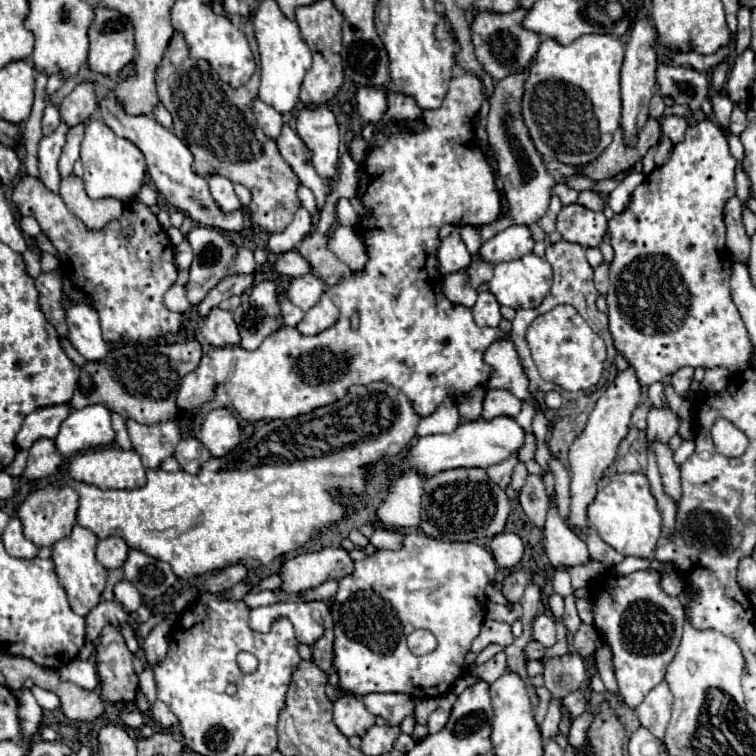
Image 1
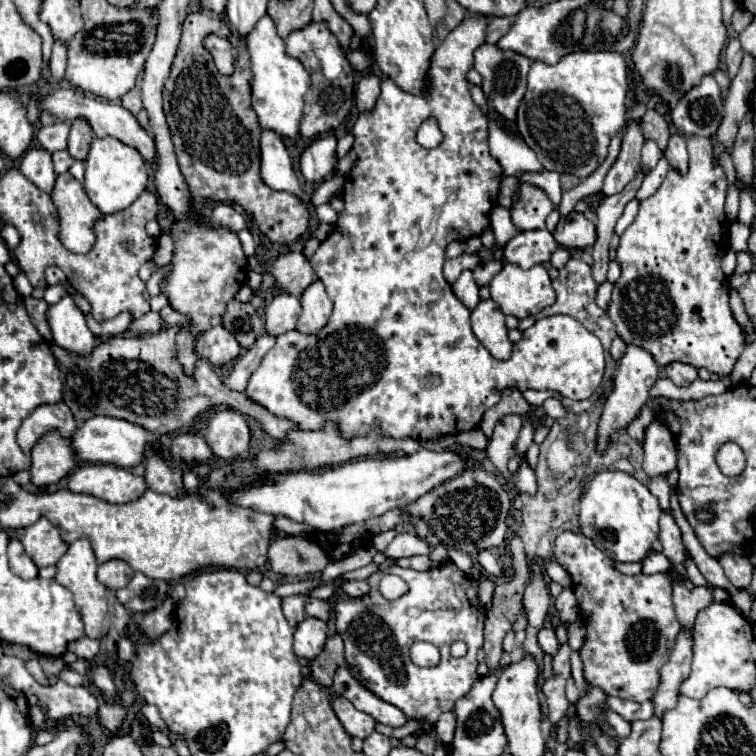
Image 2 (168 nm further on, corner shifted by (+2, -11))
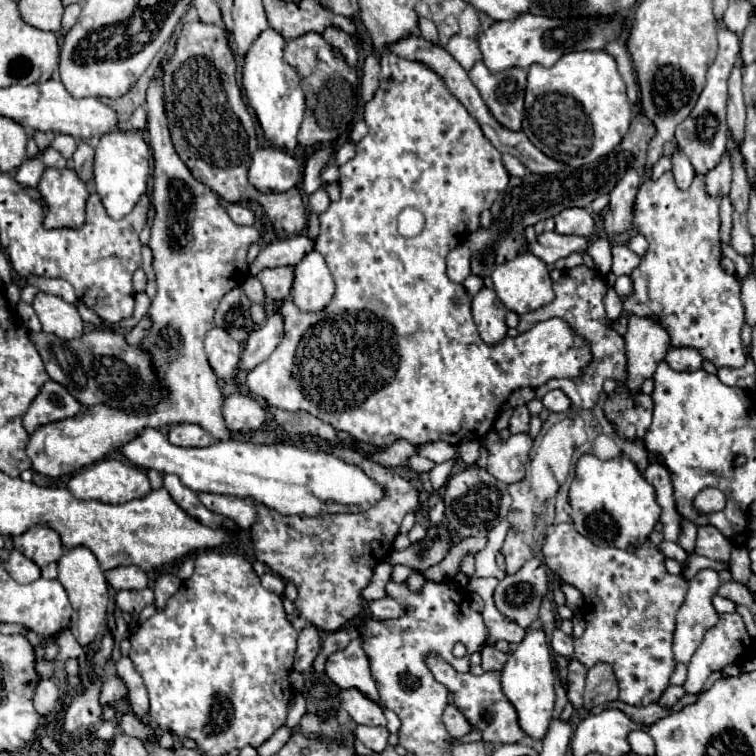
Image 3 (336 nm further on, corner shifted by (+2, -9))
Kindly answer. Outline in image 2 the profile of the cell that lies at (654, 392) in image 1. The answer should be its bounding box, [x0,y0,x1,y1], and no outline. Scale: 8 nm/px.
[643,418,677,478]

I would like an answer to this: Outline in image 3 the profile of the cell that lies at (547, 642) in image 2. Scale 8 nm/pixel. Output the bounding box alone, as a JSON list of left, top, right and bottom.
[551,628,573,658]

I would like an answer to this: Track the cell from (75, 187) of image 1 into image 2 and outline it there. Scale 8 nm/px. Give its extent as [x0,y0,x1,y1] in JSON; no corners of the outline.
[51,172,101,254]

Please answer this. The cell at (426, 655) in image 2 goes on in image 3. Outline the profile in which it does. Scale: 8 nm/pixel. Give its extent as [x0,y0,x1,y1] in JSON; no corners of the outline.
[425,654,525,746]

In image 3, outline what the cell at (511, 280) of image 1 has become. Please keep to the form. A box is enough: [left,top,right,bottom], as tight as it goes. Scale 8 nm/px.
[491,252,553,314]

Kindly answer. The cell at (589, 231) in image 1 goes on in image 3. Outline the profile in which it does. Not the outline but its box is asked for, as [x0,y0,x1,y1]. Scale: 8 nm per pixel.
[555,208,593,236]

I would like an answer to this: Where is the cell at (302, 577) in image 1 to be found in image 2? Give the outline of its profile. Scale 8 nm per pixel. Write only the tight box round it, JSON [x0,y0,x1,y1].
[341,580,369,598]

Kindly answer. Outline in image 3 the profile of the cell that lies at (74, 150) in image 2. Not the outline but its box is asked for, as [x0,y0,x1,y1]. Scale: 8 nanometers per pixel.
[73,142,93,182]

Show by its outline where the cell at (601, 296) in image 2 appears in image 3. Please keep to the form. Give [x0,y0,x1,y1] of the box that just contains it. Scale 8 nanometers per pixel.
[605,284,623,322]

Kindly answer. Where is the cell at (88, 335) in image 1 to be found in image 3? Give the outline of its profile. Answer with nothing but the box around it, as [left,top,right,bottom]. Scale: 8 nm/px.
[33,292,85,340]

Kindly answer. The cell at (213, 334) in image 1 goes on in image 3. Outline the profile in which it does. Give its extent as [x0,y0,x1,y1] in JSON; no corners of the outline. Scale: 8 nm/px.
[205,326,241,380]

